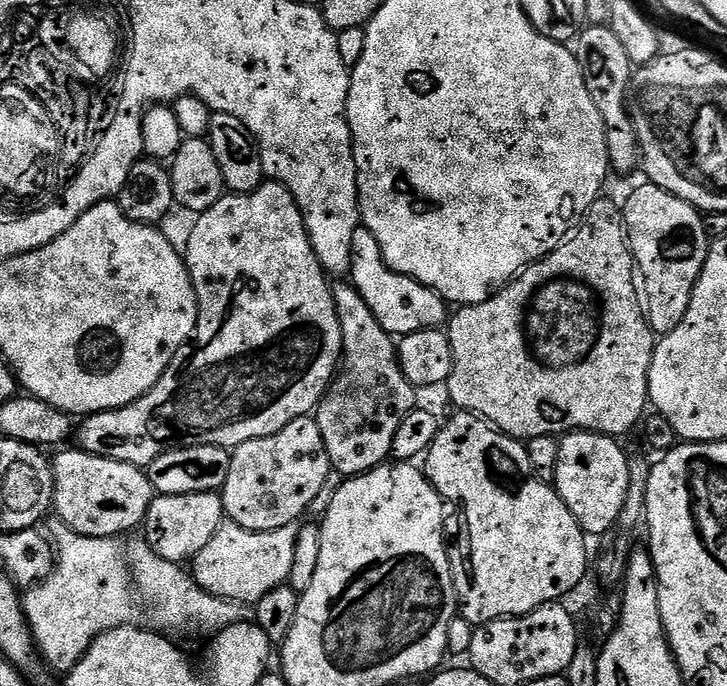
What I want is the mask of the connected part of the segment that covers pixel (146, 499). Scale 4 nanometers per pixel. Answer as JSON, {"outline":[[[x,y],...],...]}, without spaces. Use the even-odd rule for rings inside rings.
{"outline":[[[73,450],[60,452],[51,461],[56,487],[54,512],[59,523],[83,536],[123,537],[131,528],[139,529],[150,510],[152,484],[143,467]]]}

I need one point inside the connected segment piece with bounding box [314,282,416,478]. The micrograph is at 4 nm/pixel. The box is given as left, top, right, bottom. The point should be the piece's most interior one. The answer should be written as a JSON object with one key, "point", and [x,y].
{"point":[369,397]}

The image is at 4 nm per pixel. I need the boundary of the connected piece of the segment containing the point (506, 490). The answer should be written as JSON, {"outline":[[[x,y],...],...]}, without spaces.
{"outline":[[[463,410],[455,413],[449,424],[441,427],[439,434],[428,448],[422,460],[422,471],[429,482],[435,486],[436,493],[444,499],[445,505],[456,507],[456,537],[451,537],[448,544],[448,561],[452,567],[452,581],[456,587],[456,602],[459,615],[469,620],[473,626],[479,626],[495,620],[507,620],[510,616],[525,616],[544,604],[559,602],[564,595],[584,580],[590,570],[590,555],[586,552],[583,538],[585,532],[580,529],[580,523],[570,514],[566,502],[558,495],[551,483],[540,480],[532,473],[527,447],[513,436],[506,436],[503,432],[492,427],[486,420],[474,416]]]}

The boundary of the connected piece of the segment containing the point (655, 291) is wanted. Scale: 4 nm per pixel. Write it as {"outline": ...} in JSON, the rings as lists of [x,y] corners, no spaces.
{"outline":[[[647,182],[637,183],[634,194],[622,205],[622,211],[632,258],[642,277],[642,303],[648,325],[661,337],[674,330],[674,326],[686,318],[686,310],[690,310],[690,298],[710,247],[704,216],[690,202]]]}

